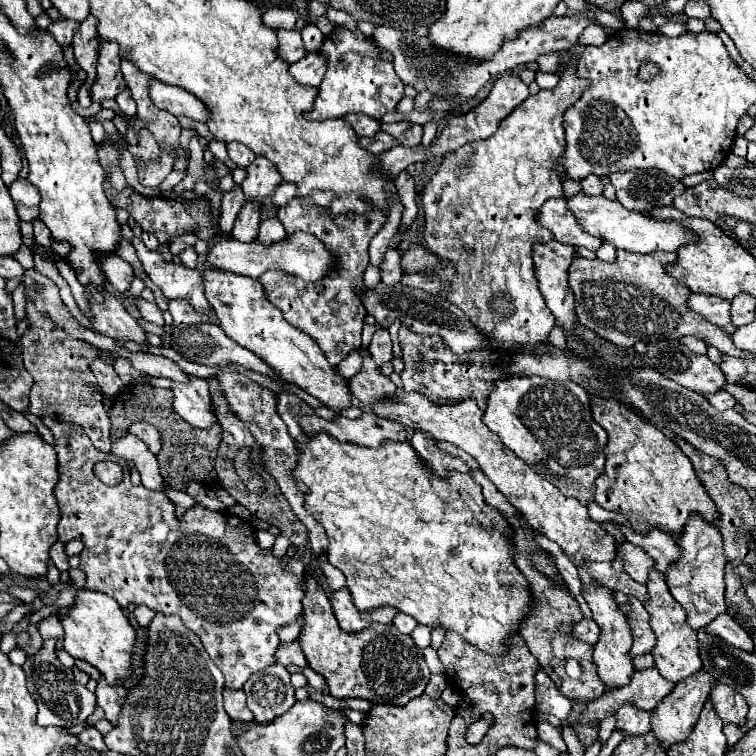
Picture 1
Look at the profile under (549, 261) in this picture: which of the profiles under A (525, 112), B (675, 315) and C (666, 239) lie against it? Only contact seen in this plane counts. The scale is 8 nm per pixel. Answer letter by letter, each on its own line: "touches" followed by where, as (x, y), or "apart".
A: touches (538, 279)
B: touches (568, 272)
C: apart

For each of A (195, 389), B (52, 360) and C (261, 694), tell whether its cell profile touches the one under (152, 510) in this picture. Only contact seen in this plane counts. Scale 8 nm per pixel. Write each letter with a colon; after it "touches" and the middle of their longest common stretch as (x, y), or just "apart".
A: apart
B: touches (82, 430)
C: touches (258, 671)

